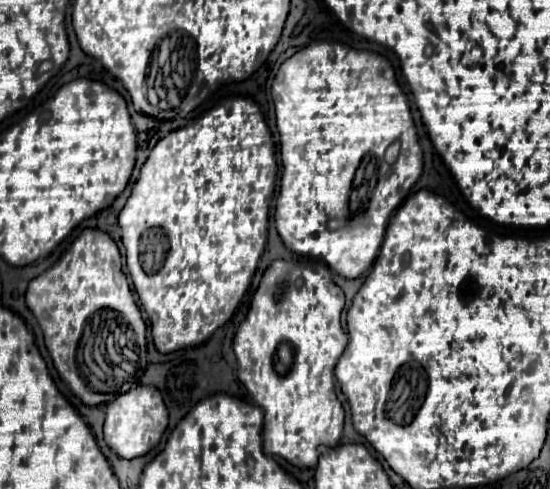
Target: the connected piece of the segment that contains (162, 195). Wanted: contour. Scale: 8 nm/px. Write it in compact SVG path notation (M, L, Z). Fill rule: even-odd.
M244 96L224 98L220 104L206 110L202 116L198 116L192 124L178 128L178 130L172 130L168 136L158 140L158 144L152 148L148 160L140 168L138 180L132 186L132 194L126 200L126 204L118 216L118 224L122 228L122 242L126 248L126 266L128 266L128 272L132 276L138 298L144 304L144 310L152 322L152 336L154 336L154 344L156 344L158 352L166 354L166 352L180 350L182 346L198 346L198 344L206 342L212 336L212 332L218 326L222 326L224 322L228 322L230 316L234 314L234 310L238 308L242 296L246 294L246 290L252 282L258 260L260 260L264 246L266 246L270 200L272 200L274 186L276 186L276 174L278 174L278 164L276 164L272 134L264 122L264 116L260 114L258 106L250 98L244 98Z

